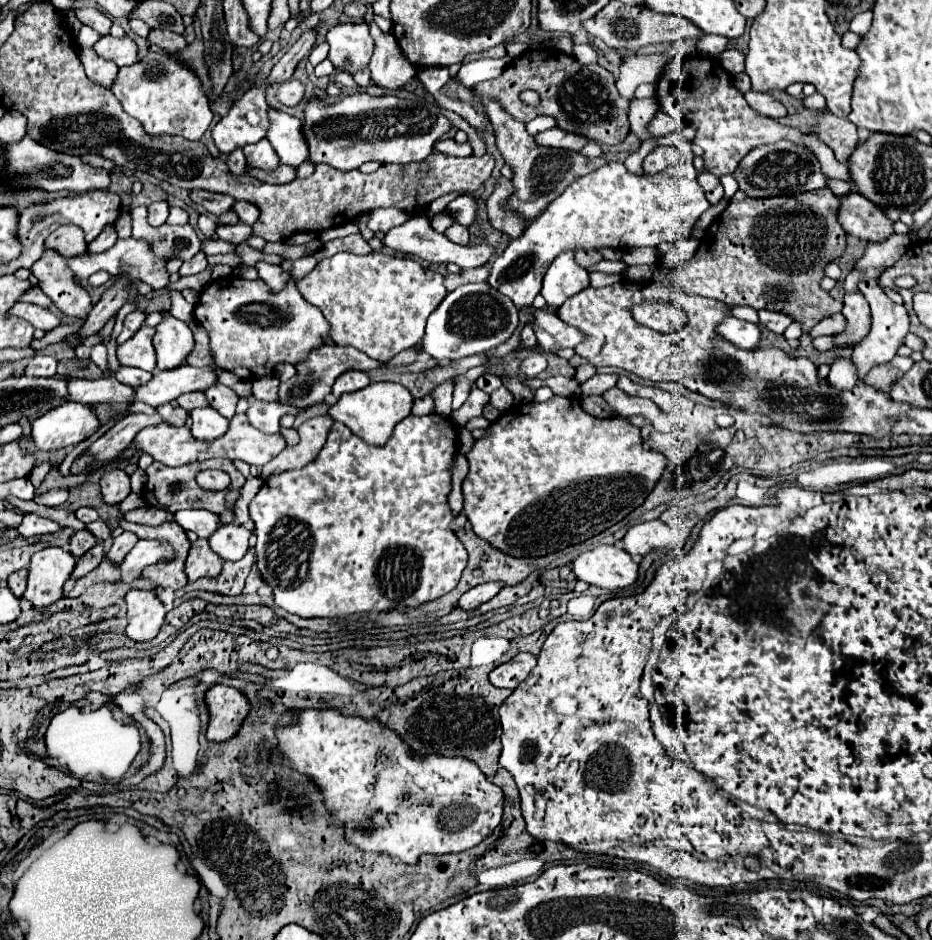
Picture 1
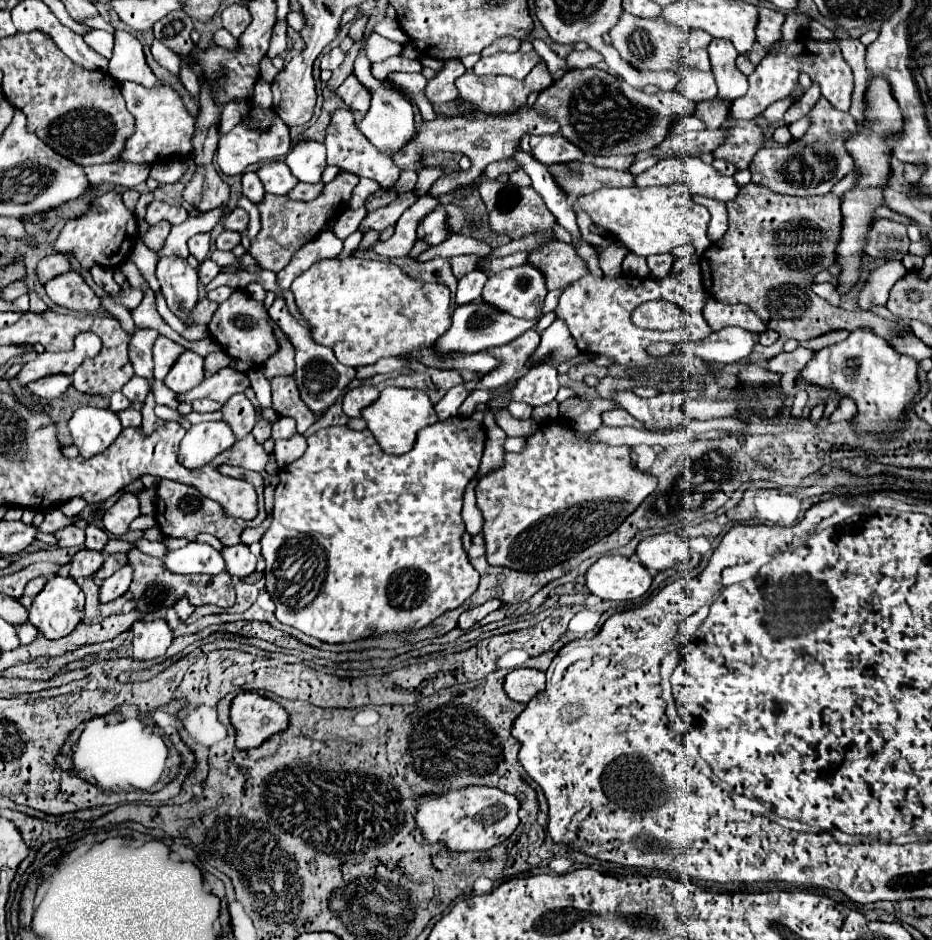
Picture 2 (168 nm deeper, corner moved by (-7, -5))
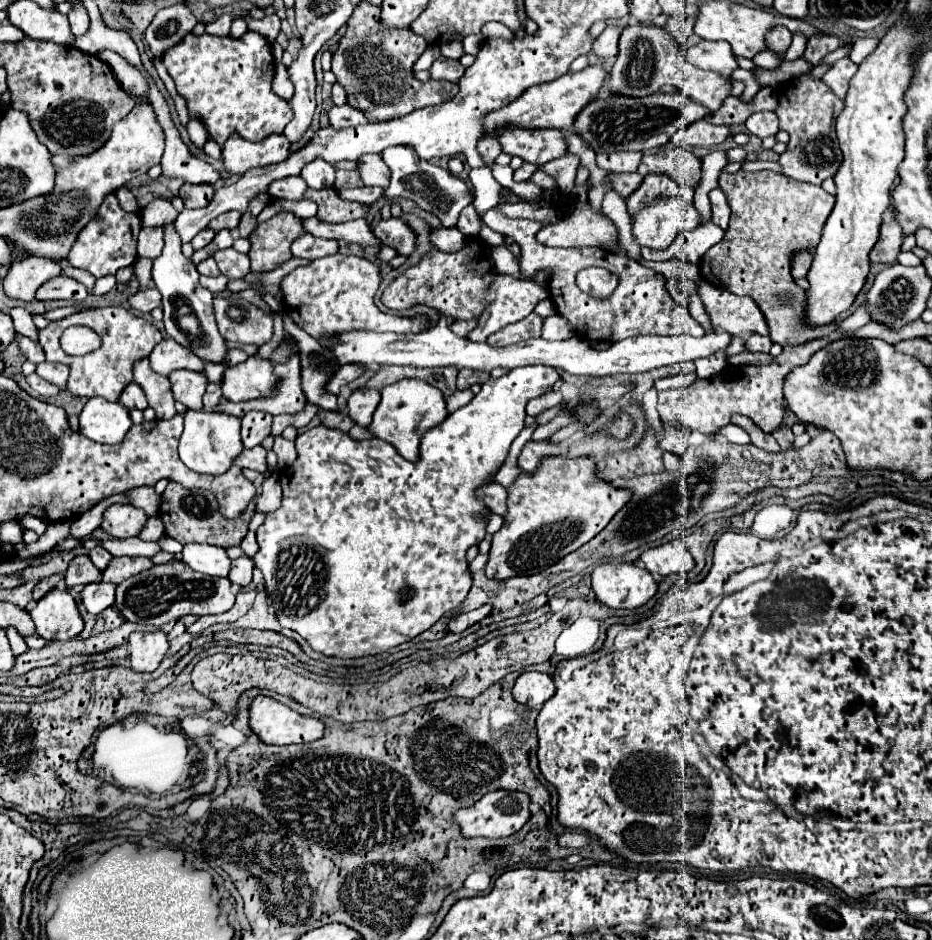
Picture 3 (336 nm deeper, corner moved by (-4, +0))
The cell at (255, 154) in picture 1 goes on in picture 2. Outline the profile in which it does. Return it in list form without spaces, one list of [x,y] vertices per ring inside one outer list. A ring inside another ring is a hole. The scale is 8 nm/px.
[[[283,161],[263,165],[257,171],[257,175],[263,181],[265,191],[273,193],[273,195],[287,195],[299,183],[299,179],[295,179],[295,175],[291,175],[289,167]]]

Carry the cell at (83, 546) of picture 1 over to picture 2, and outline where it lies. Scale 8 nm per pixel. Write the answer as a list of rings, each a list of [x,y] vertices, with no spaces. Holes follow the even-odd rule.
[[[81,549],[75,557],[73,557],[73,561],[71,561],[71,571],[69,571],[69,575],[73,577],[73,579],[79,579],[79,577],[93,577],[99,569],[101,569],[101,565],[103,565],[103,561],[105,561],[105,557],[101,555],[101,553],[97,553],[97,551],[89,551],[89,549]]]

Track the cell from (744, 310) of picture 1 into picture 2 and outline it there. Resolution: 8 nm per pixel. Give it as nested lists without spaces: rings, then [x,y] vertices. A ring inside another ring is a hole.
[[[707,295],[707,303],[703,307],[703,317],[713,331],[721,331],[723,327],[743,327],[751,333],[763,333],[765,323],[751,311],[747,305],[731,305],[715,301],[715,297]]]

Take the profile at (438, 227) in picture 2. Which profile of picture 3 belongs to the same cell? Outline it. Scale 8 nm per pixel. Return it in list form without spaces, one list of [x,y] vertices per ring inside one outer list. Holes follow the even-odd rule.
[[[390,218],[390,220],[380,220],[374,234],[388,244],[390,248],[398,250],[398,254],[410,256],[416,250],[416,234],[410,230],[410,226],[400,220],[400,218]]]

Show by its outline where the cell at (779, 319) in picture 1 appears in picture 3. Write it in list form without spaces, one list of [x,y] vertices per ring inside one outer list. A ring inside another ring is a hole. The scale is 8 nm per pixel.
[[[752,334],[752,336],[746,340],[746,348],[748,348],[750,352],[770,352],[772,340],[770,340],[770,336]]]

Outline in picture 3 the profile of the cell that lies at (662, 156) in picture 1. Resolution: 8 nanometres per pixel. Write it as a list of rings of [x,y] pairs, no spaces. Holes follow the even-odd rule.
[[[648,174],[644,176],[640,188],[626,198],[630,210],[640,210],[656,196],[674,196],[678,192],[678,184],[668,174]]]

